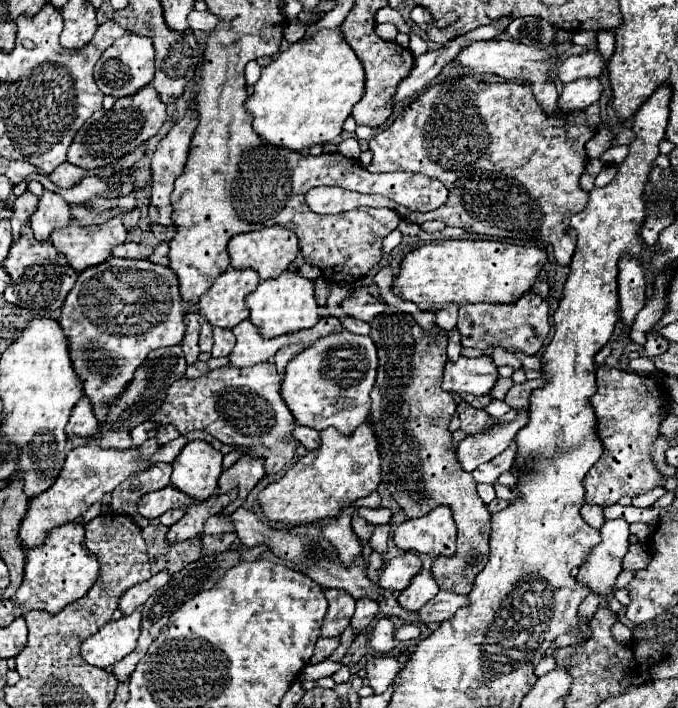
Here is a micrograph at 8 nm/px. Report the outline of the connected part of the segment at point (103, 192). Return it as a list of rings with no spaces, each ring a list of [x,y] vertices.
[[[89,176],[89,178],[83,178],[77,186],[73,186],[73,188],[62,189],[53,184],[48,178],[46,181],[47,190],[55,191],[69,204],[73,204],[73,202],[77,202],[77,204],[81,204],[81,202],[85,202],[85,200],[91,200],[91,198],[107,198],[107,186],[103,184],[103,180],[97,180],[95,176]]]

